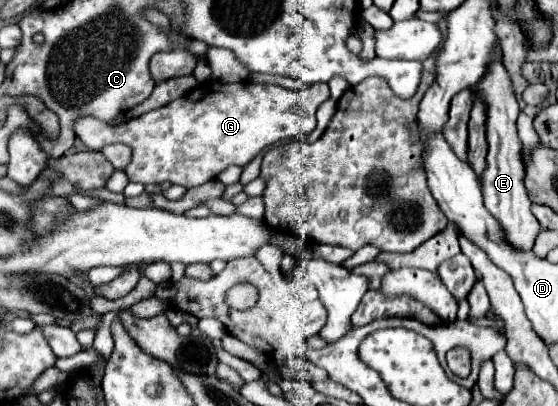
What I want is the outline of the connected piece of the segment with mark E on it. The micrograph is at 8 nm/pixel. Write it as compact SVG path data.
M492 62L490 72L478 82L480 86L480 98L488 102L488 120L486 120L486 138L488 138L488 156L486 156L486 168L480 176L482 182L482 194L484 204L490 210L494 218L504 226L508 240L512 240L512 246L520 246L520 250L532 250L534 240L540 232L540 224L530 212L530 198L524 186L524 160L522 160L522 142L516 132L516 118L518 118L518 102L514 98L512 82L508 78L508 72L502 62Z

